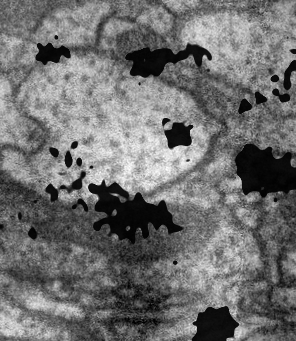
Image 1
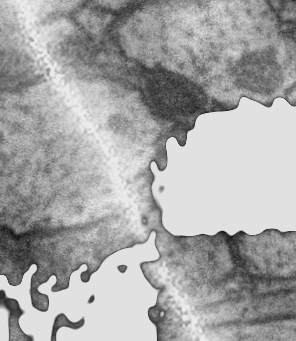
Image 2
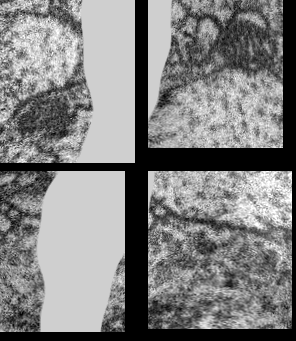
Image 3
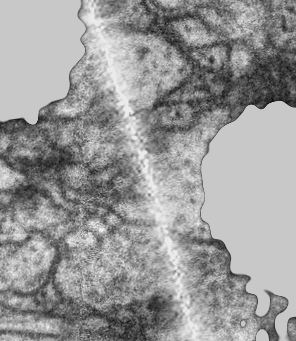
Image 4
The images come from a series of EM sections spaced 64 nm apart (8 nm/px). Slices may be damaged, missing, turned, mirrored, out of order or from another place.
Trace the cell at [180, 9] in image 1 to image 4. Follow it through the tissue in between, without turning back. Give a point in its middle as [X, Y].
[192, 33]

